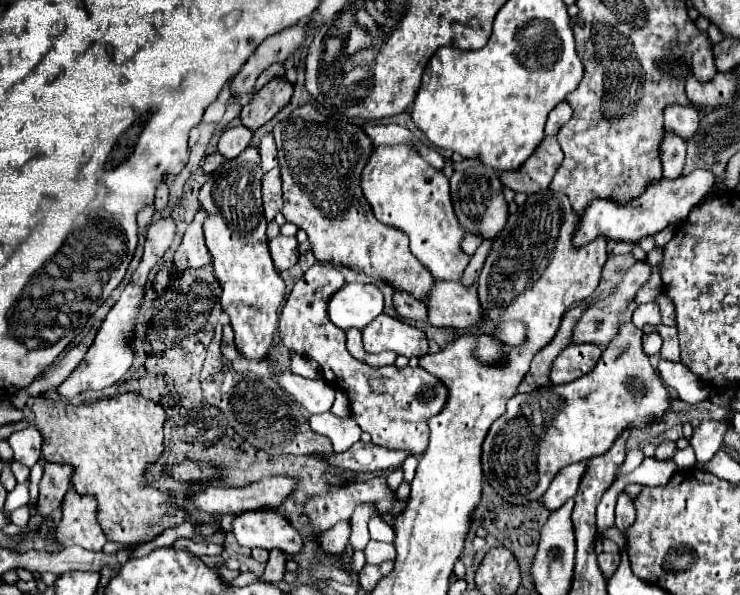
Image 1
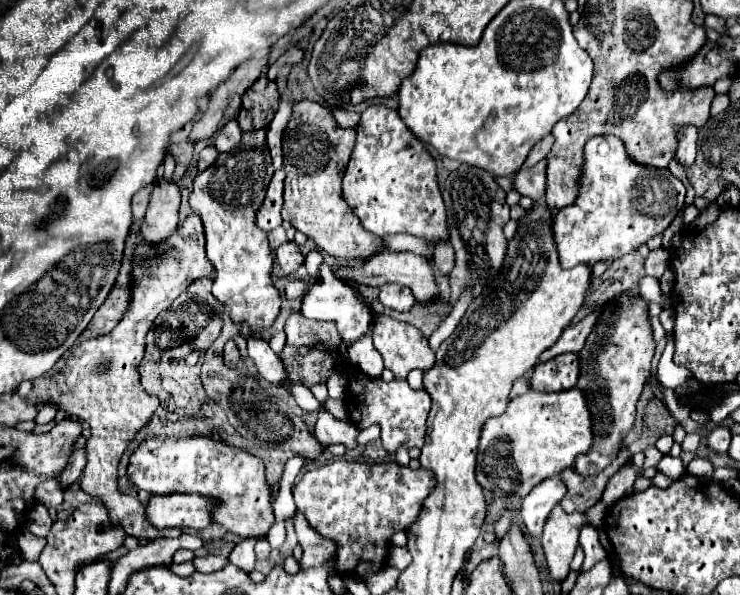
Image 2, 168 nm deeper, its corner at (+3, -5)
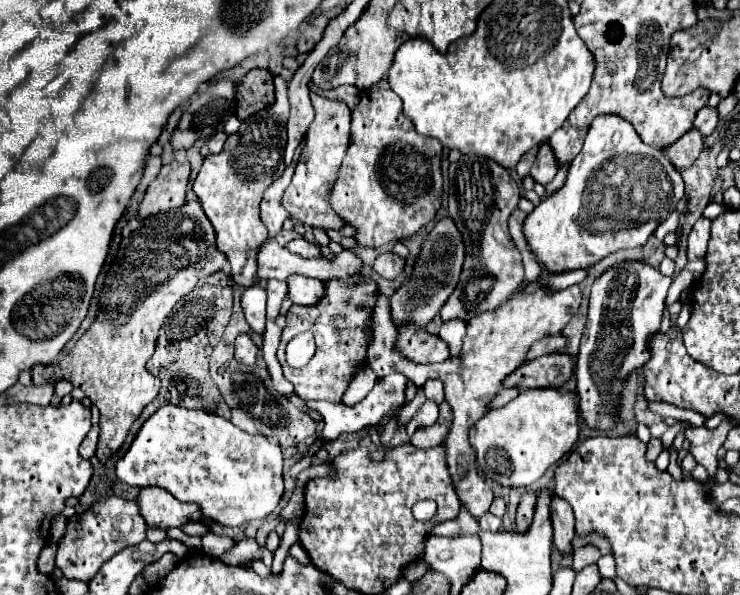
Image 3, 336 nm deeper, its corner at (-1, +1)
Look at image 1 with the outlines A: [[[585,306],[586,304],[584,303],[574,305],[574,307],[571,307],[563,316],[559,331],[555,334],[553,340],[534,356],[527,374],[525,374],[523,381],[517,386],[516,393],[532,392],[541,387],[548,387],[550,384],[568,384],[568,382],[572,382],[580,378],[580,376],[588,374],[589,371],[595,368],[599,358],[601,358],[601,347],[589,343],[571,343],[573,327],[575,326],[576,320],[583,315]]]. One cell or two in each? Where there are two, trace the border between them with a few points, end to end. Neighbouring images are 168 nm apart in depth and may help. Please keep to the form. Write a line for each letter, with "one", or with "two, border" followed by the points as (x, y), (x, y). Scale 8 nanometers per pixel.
A: two, border (570, 342), (554, 358), (550, 365), (549, 381), (551, 383)

